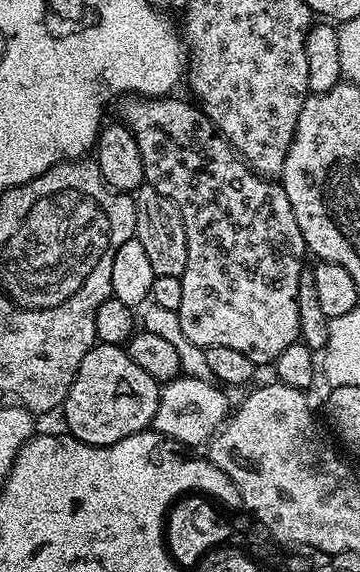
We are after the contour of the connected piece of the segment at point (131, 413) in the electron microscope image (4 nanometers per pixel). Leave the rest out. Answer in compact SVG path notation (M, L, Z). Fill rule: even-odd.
M96 343L81 359L77 367L77 375L69 386L69 395L61 406L61 414L67 420L66 432L90 445L112 445L134 433L142 433L155 420L155 412L159 406L161 392L160 382L155 381L133 359L129 359L126 348L118 345Z

